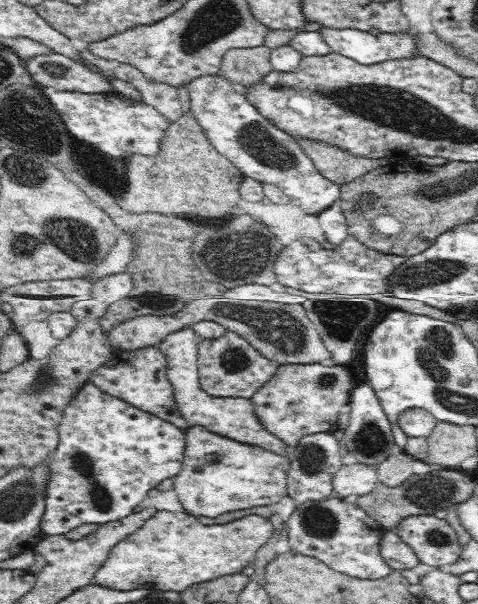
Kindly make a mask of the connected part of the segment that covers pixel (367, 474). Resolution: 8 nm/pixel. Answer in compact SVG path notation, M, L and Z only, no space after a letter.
M354 464L344 465L332 477L332 498L357 498L366 495L375 489L378 483L378 471L376 466Z

